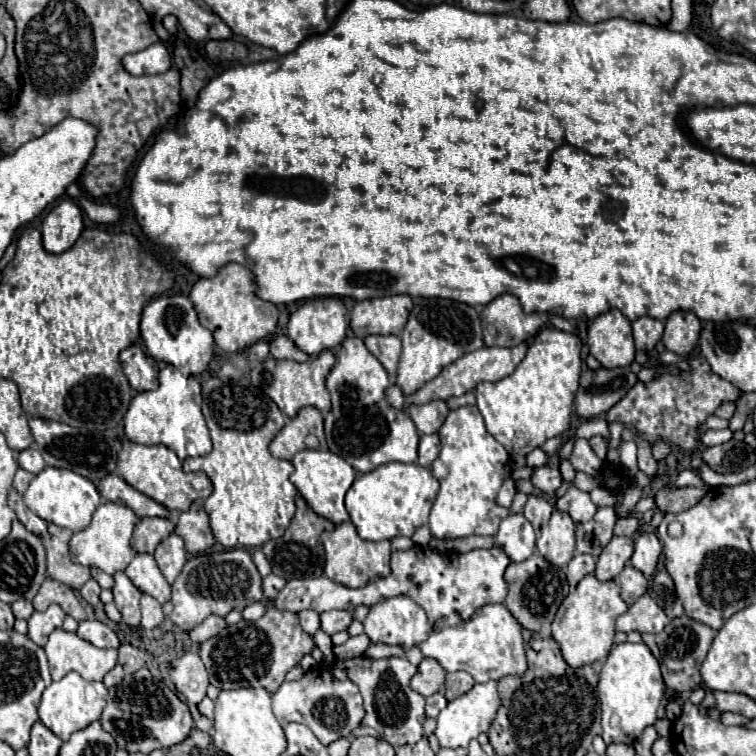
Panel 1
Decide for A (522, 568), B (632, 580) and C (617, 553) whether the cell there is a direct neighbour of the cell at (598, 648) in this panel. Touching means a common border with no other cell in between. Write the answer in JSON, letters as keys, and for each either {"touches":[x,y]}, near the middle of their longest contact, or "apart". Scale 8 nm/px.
{"A":{"touches":[558,607]},"B":{"touches":[622,596]},"C":{"touches":[602,581]}}

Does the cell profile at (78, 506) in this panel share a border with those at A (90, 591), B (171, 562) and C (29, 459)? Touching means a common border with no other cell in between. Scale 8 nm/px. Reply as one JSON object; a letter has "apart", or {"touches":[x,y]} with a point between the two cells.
{"A":"apart","B":"apart","C":{"touches":[40,470]}}

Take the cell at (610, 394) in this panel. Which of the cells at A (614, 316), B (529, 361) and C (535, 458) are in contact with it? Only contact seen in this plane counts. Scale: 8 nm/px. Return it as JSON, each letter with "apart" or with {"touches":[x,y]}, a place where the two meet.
{"A":{"touches":[616,367]},"B":{"touches":[576,392]},"C":"apart"}

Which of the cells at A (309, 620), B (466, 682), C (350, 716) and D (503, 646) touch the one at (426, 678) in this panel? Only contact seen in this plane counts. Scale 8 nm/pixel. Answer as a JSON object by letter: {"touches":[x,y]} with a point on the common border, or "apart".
{"A":"apart","B":{"touches":[444,681]},"C":"apart","D":{"touches":[438,663]}}

